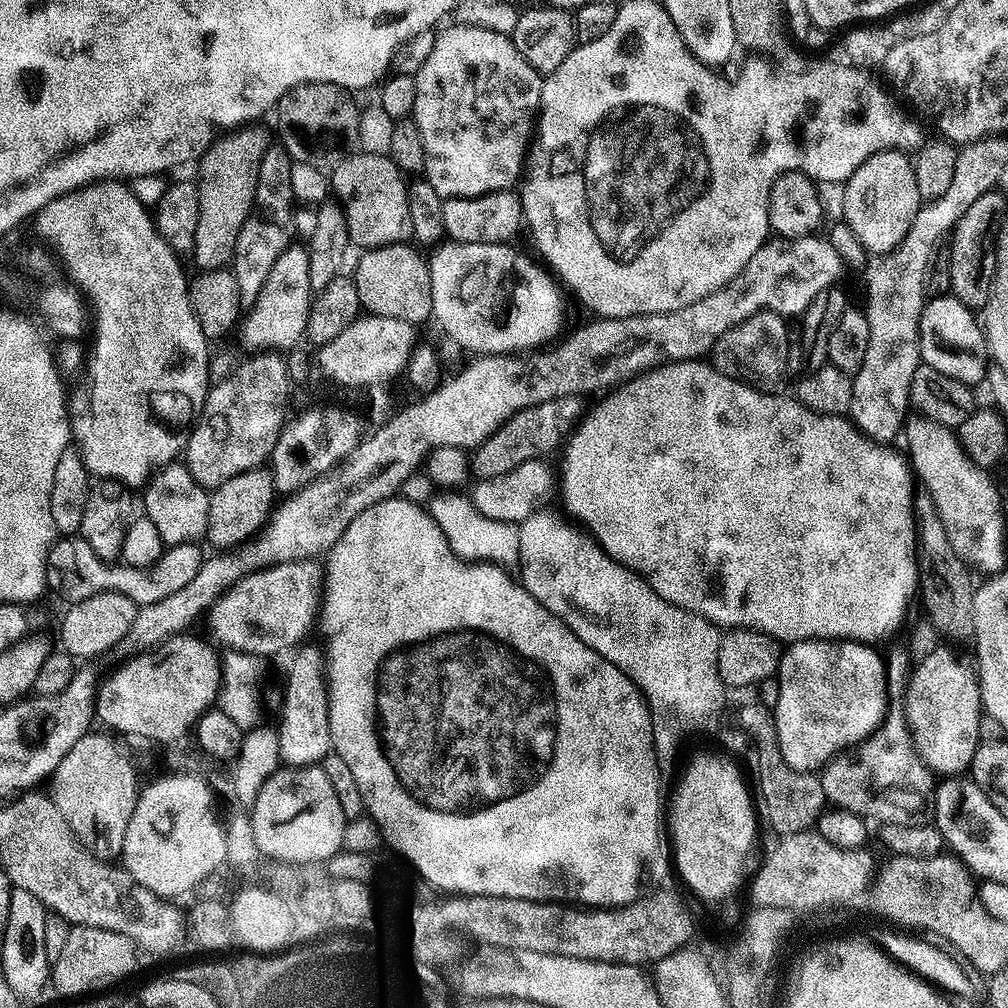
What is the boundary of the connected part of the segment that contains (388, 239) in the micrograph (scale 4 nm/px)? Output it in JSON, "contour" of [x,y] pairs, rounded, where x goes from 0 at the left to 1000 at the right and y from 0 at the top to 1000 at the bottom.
{"contour":[[[353,149],[338,159],[341,160],[327,171],[327,190],[337,197],[346,239],[357,248],[408,239],[407,206],[403,204],[405,186],[388,154]]]}

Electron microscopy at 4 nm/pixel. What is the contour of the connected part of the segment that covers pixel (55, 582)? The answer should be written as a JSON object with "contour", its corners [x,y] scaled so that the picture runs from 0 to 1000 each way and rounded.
{"contour":[[[67,530],[57,535],[48,547],[48,560],[46,561],[46,579],[61,591],[64,597],[74,597],[85,593],[92,593],[98,587],[116,587],[125,589],[136,601],[161,597],[161,593],[181,585],[181,581],[188,578],[188,573],[196,569],[198,561],[202,559],[203,549],[197,548],[197,543],[188,540],[172,540],[164,543],[163,548],[153,558],[153,562],[129,562],[122,558],[108,558],[99,556],[89,542]]]}

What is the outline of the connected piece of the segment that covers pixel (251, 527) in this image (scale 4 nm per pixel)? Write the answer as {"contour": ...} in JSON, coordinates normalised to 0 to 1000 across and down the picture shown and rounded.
{"contour":[[[262,462],[249,464],[240,470],[232,470],[228,478],[220,478],[220,482],[209,485],[206,494],[208,514],[206,515],[205,539],[210,539],[214,543],[211,545],[214,546],[230,546],[249,537],[265,521],[272,507],[270,495],[274,491],[276,491],[274,477],[271,476],[269,467]]]}

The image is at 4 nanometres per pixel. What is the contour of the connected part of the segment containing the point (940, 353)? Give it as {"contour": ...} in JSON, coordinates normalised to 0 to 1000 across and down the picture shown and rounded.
{"contour":[[[929,292],[918,301],[913,316],[913,355],[934,371],[942,371],[961,383],[975,378],[980,372],[982,354],[976,327],[969,311],[943,292]]]}

